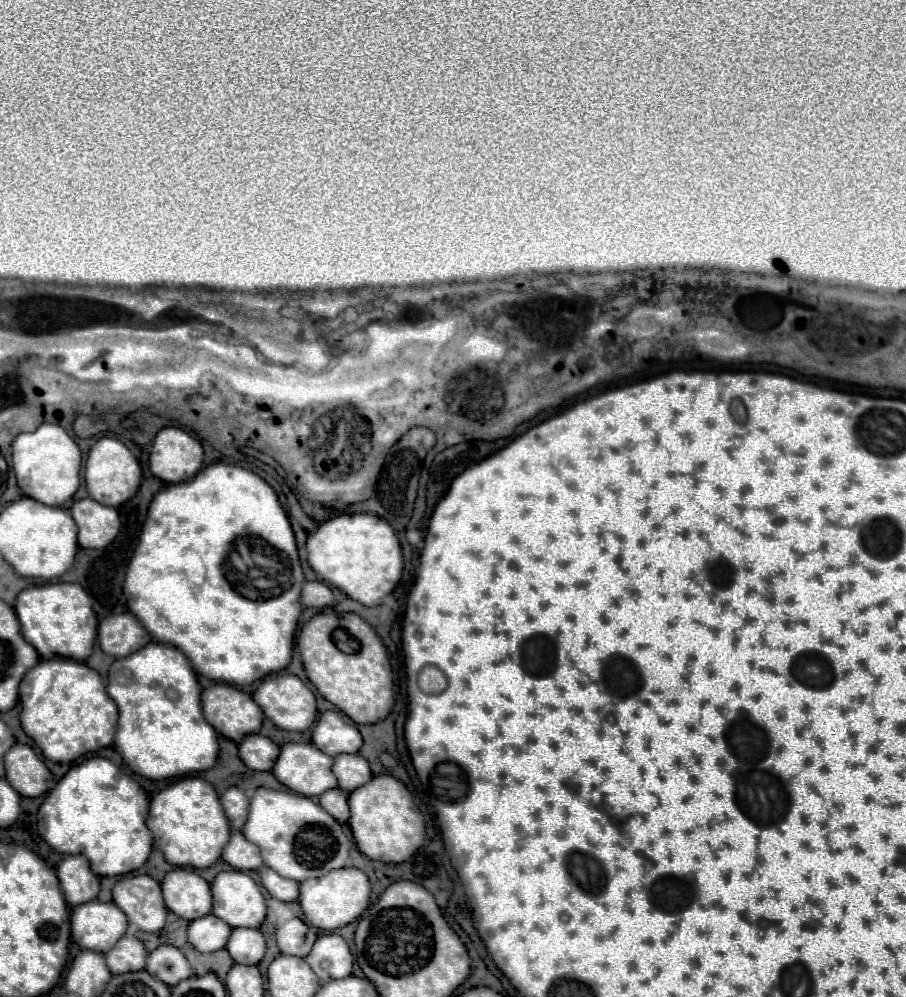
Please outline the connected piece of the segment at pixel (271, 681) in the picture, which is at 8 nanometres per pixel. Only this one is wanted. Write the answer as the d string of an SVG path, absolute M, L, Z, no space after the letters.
M281 674L281 676L269 676L265 678L259 688L253 694L253 700L261 706L261 710L265 712L265 716L283 730L295 730L295 732L303 732L307 730L317 716L317 708L315 708L315 694L293 674Z

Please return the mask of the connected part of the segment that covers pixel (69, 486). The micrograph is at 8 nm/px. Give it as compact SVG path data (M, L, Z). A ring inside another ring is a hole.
M41 424L35 432L19 434L13 442L13 468L25 496L47 506L61 506L73 498L80 483L81 450L59 424Z

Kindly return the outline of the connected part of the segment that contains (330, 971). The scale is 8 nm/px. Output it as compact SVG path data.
M323 934L315 942L315 948L305 958L311 964L311 970L323 980L345 978L351 974L353 968L353 954L339 934Z

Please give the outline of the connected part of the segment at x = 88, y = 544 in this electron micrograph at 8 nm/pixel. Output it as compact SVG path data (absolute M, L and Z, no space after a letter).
M85 498L71 506L71 516L79 528L81 548L105 548L119 534L119 514L97 500Z

